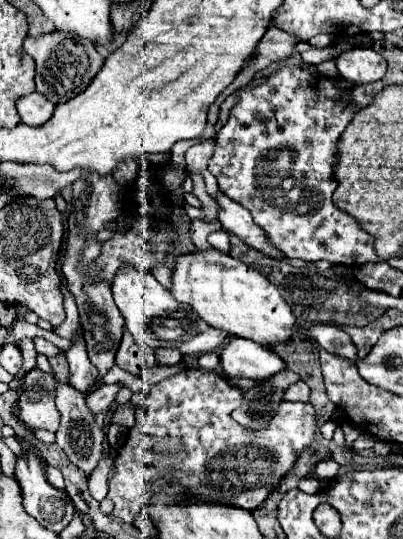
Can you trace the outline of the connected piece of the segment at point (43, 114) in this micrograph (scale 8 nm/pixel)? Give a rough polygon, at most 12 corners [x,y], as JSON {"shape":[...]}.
{"shape":[[30,93],[16,101],[22,123],[44,125],[54,113],[42,93]]}

